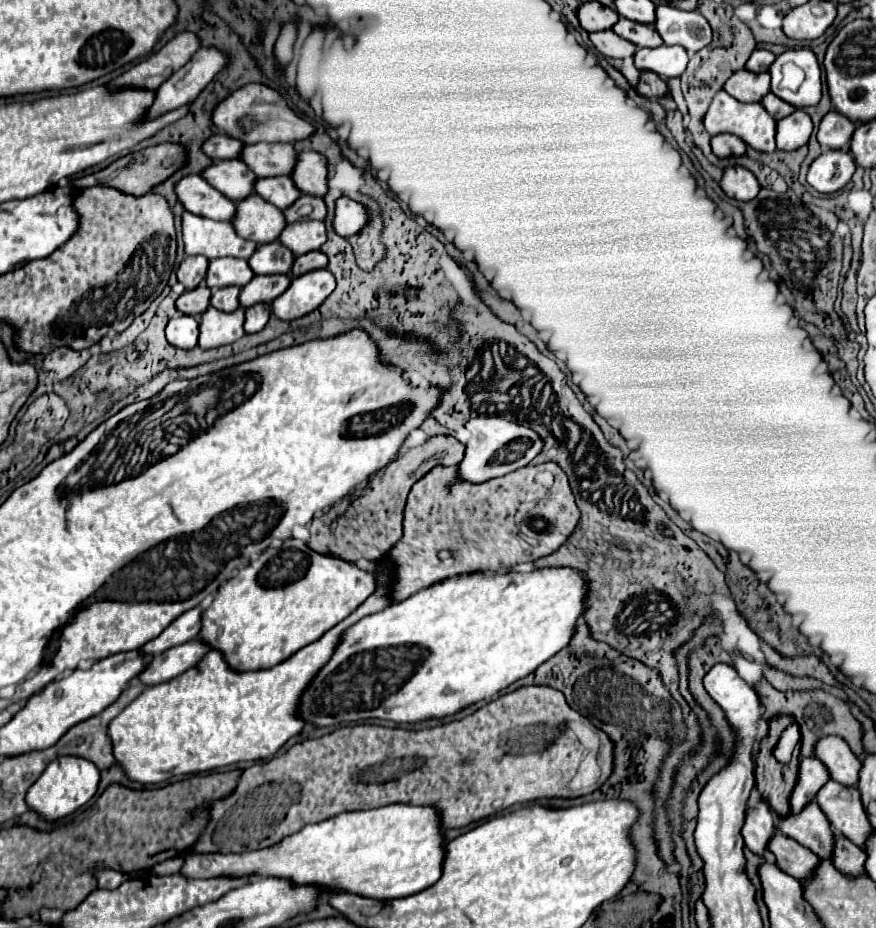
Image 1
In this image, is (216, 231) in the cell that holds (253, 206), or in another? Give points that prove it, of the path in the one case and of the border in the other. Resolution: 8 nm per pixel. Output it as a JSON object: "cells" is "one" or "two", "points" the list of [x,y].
{"cells":"two","points":[[232,221],[233,226],[237,231],[237,234],[239,234],[241,238],[256,242],[258,245]]}

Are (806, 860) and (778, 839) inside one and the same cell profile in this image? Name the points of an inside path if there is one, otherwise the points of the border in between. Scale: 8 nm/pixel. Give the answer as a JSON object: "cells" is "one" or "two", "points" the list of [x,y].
{"cells":"one","points":[[793,846]]}

